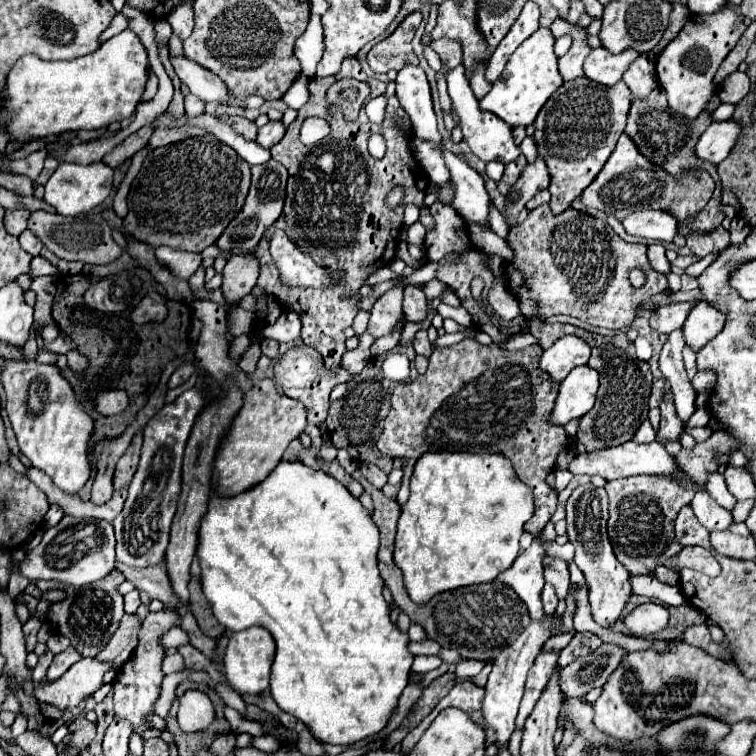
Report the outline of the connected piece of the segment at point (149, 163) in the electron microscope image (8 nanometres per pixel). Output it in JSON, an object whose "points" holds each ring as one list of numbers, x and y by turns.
{"points":[[206,134,198,138,188,138,176,144,154,148,144,160,138,182,130,190,130,212,122,222,122,228,134,240,146,242,154,248,170,246,184,252,202,252,206,246,214,244,228,222,240,212,250,186,250,166,226,144,220,144,216,136]]}

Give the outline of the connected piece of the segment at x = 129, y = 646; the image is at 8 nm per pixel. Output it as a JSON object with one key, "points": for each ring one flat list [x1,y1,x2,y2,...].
{"points":[[126,614,118,626,118,632,110,638,106,648,96,658,110,660,116,666,120,666,136,650,140,628,142,628,142,618,138,614]]}

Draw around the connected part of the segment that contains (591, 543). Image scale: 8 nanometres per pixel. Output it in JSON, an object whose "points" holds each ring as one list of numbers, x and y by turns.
{"points":[[592,484,578,486,572,496,566,502,566,522,568,522,568,538,576,548,574,562,584,572,588,590,590,590,590,608,592,618,604,626,610,628,622,614,630,592,630,574,628,570,616,560,608,534,606,534,606,522,608,522,608,496,604,488,596,488]]}

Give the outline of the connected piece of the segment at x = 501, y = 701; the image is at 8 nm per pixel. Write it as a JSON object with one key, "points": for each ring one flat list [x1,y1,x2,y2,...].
{"points":[[548,616,548,620,544,624,536,624,530,622,528,628,524,628,524,632,508,646,504,648,504,652,494,660,492,664,492,672,488,676,488,684,486,684,486,694,484,694,484,702,482,702,482,716,488,728,494,730,496,734,496,746,502,746,510,740,512,732,514,732,514,720,518,714,518,704,524,692,524,682,526,682,526,674,534,662,534,658,538,656,542,644,552,636,552,628,556,616]]}

